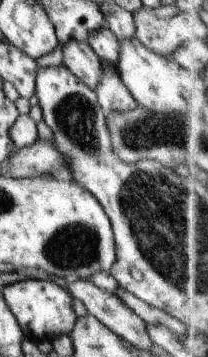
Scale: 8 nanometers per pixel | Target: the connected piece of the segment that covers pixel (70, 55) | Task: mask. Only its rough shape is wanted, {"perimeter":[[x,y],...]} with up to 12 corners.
{"perimeter":[[68,40],[62,62],[96,90],[104,63],[88,43]]}

